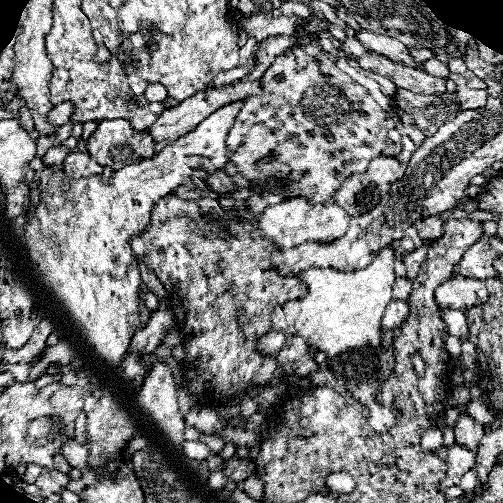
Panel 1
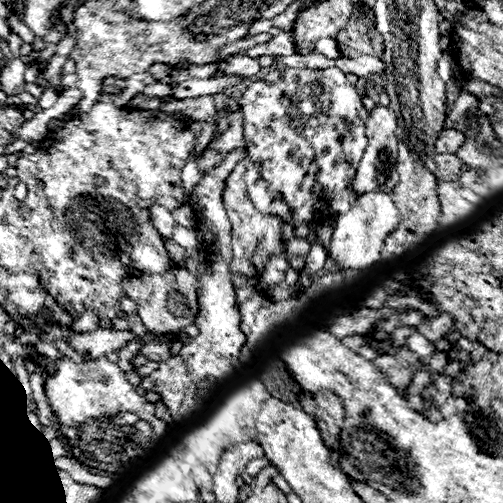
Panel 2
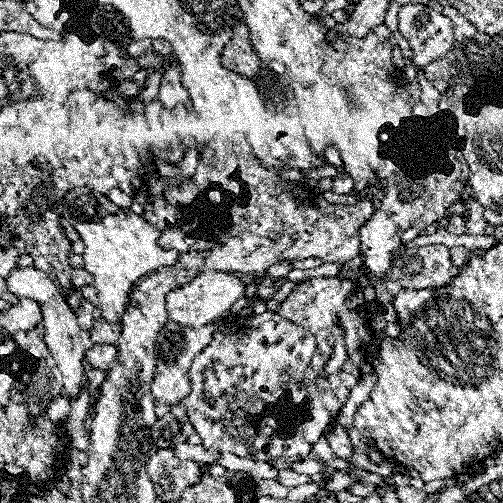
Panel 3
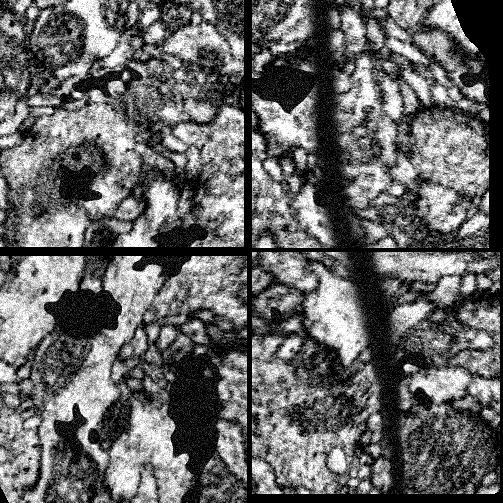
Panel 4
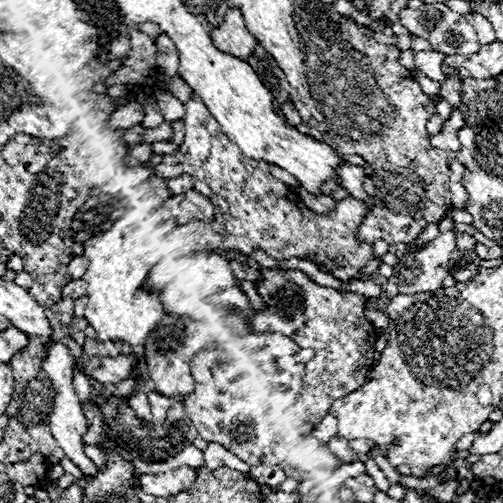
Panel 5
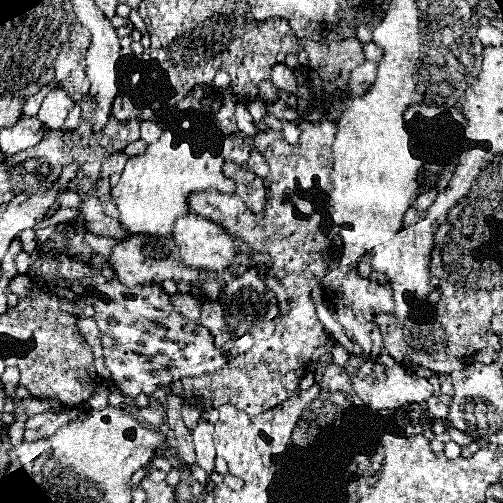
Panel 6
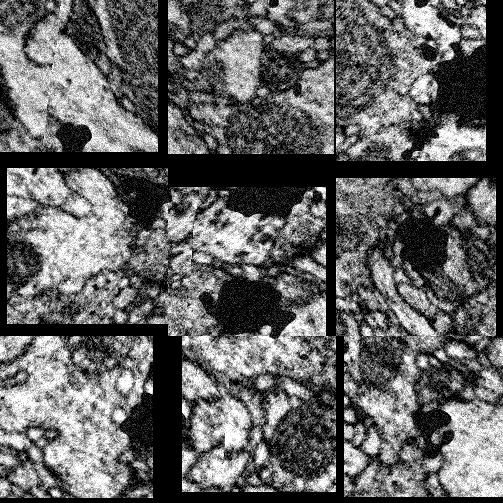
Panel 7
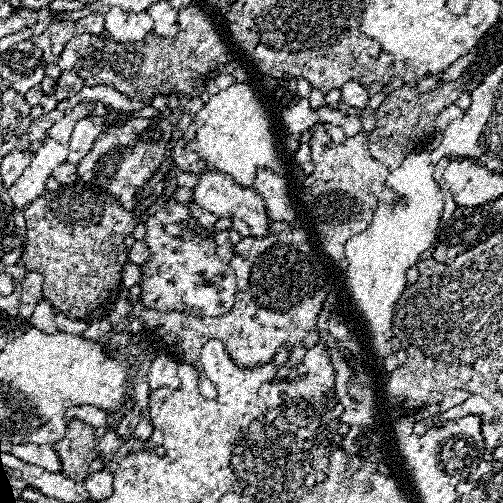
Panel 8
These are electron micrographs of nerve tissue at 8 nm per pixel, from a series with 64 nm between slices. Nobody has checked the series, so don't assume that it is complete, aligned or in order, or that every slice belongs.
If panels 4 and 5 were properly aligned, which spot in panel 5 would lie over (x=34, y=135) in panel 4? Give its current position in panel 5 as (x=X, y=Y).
(x=405, y=81)

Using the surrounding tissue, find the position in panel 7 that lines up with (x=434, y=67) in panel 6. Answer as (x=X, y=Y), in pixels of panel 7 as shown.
(x=9, y=3)

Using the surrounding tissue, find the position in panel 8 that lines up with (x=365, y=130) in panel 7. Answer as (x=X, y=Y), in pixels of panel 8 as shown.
(x=400, y=366)

